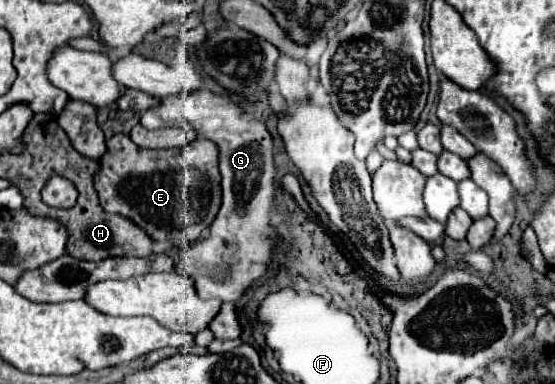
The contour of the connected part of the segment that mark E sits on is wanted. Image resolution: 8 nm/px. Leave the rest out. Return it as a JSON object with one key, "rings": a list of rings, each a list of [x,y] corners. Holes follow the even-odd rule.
{"rings":[[[114,135],[106,145],[108,151],[100,159],[100,171],[94,177],[94,187],[104,211],[132,219],[156,243],[190,243],[212,225],[220,209],[218,147],[212,141],[200,139],[180,149],[148,151],[136,147],[126,135]],[[190,225],[194,225],[192,239],[188,237]]]}

